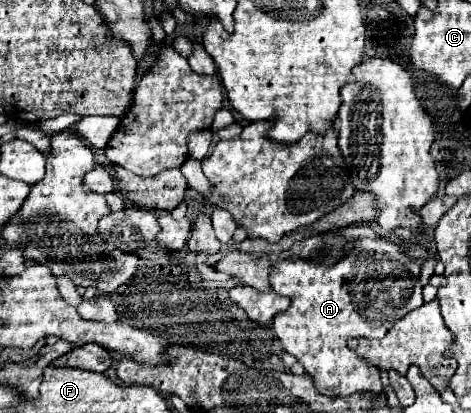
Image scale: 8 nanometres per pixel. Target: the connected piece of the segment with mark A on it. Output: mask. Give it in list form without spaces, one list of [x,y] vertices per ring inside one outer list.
[[[353,238],[351,250],[339,258],[333,266],[325,266],[311,260],[299,260],[299,262],[277,262],[269,270],[271,288],[291,298],[291,306],[285,312],[275,314],[273,318],[273,330],[277,338],[281,340],[285,352],[297,356],[297,360],[303,364],[305,372],[315,380],[315,386],[321,394],[327,396],[351,396],[355,392],[371,390],[381,392],[381,380],[379,380],[379,368],[365,362],[365,358],[359,358],[355,352],[347,348],[347,338],[351,336],[369,336],[369,338],[383,338],[385,332],[407,312],[419,308],[423,304],[421,298],[421,282],[419,282],[419,262],[409,258],[399,250],[397,244],[393,244],[387,238]]]

